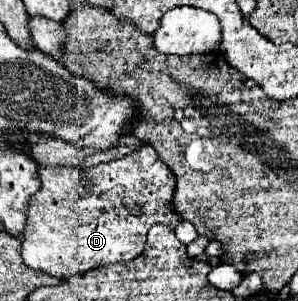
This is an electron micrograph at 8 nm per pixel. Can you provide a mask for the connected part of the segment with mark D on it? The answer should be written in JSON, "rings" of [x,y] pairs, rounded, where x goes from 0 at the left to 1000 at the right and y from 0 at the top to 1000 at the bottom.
{"rings":[[[480,478],[466,498],[399,532],[326,545],[299,565],[265,565],[245,551],[205,551],[205,558],[138,551],[131,598],[144,618],[131,638],[111,645],[91,691],[70,847],[91,884],[171,917],[245,924],[352,877],[446,864],[480,837],[493,771],[507,751],[554,744],[587,757],[614,738],[614,724],[594,718],[581,684],[581,645],[594,611],[587,585],[574,578],[567,551],[527,518],[527,505],[493,478]]]}

